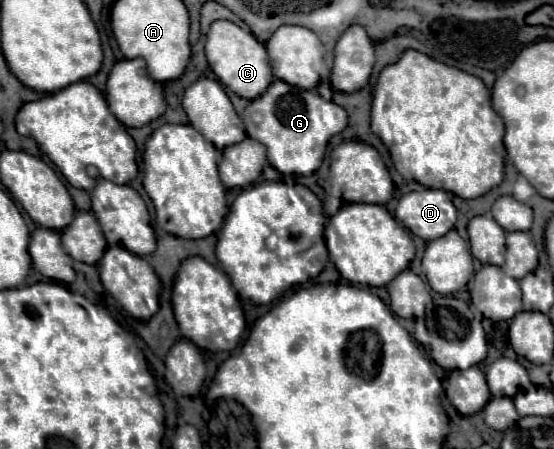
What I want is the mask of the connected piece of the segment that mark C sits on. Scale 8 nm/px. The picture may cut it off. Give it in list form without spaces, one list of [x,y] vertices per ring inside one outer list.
[[[216,20],[210,26],[208,40],[206,40],[206,58],[216,74],[216,78],[230,88],[234,94],[254,100],[266,92],[266,88],[272,82],[272,70],[270,70],[270,60],[266,56],[264,44],[260,44],[250,32],[242,30],[234,22],[228,20]]]

